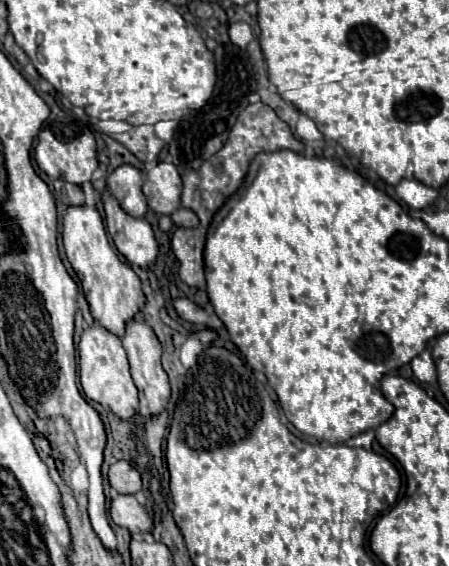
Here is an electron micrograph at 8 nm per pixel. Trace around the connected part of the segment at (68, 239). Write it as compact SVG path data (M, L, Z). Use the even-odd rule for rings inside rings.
M87 204L67 206L67 212L63 216L63 246L67 260L71 262L75 274L83 284L91 314L109 332L123 336L125 322L141 312L145 298L141 292L139 276L131 270L127 262L121 262L117 252L111 248L103 218L97 208L91 208Z

